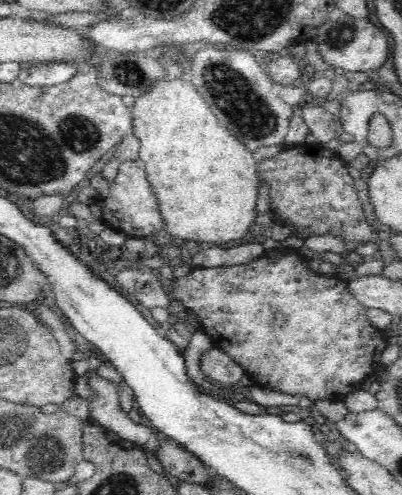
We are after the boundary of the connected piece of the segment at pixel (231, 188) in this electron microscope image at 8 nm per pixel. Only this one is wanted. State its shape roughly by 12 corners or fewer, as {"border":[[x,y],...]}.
{"border":[[188,77],[130,108],[169,235],[232,244],[253,153]]}

